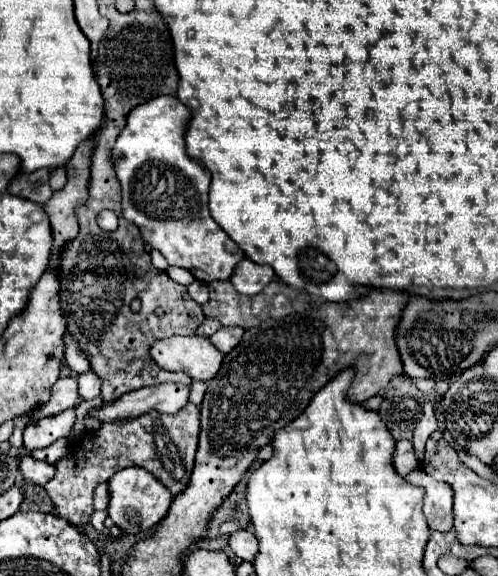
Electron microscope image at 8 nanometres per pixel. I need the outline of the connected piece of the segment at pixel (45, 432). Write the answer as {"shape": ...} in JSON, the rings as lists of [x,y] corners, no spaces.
{"shape":[[[66,409],[54,417],[44,417],[42,421],[32,421],[24,429],[24,451],[44,449],[60,437],[68,437],[76,423],[76,409]]]}

